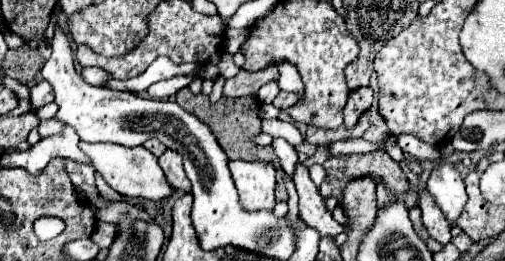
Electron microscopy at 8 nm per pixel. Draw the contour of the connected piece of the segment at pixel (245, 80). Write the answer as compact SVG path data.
M268 66L260 72L246 72L240 70L234 78L226 80L224 84L224 96L248 96L248 94L256 94L260 90L260 86L268 84L268 82L278 82L278 68L276 66Z

